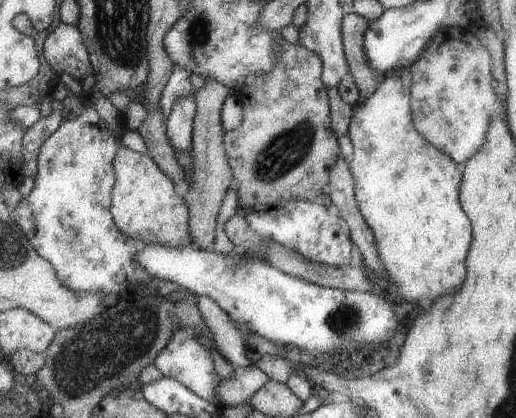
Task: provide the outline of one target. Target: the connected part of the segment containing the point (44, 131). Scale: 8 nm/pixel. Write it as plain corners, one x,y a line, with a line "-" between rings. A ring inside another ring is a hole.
51,99
53,113
50,116
42,117
35,122
23,138
23,155
24,155
24,174
26,177
35,179
38,168
38,159
40,156
41,146
55,133
64,120
61,118
62,105
59,101

